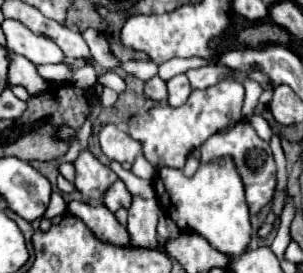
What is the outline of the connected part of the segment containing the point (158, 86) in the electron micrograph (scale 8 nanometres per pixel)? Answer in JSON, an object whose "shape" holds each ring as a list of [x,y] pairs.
{"shape":[[[153,76],[151,80],[145,82],[143,94],[145,94],[147,98],[151,98],[151,100],[165,102],[165,100],[167,100],[167,88],[165,88],[165,82],[163,82],[159,76]]]}

